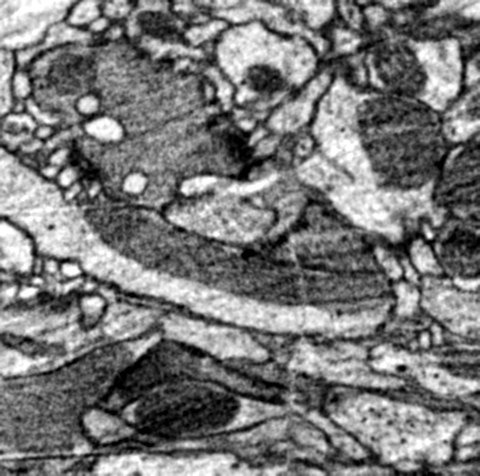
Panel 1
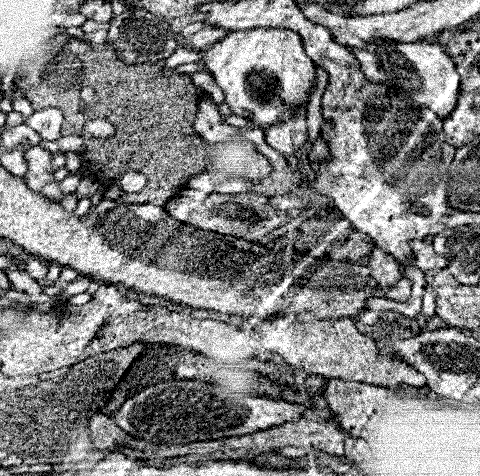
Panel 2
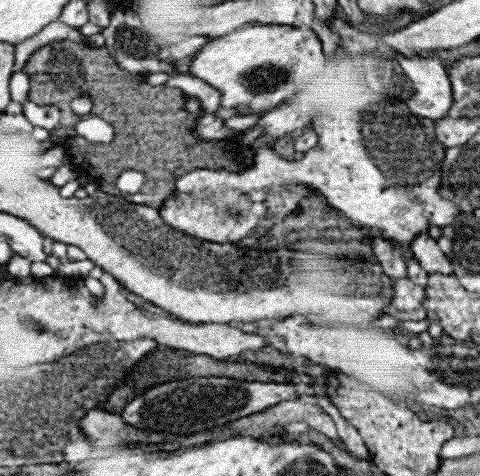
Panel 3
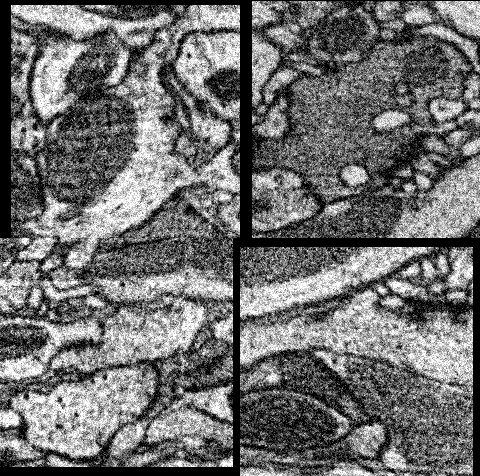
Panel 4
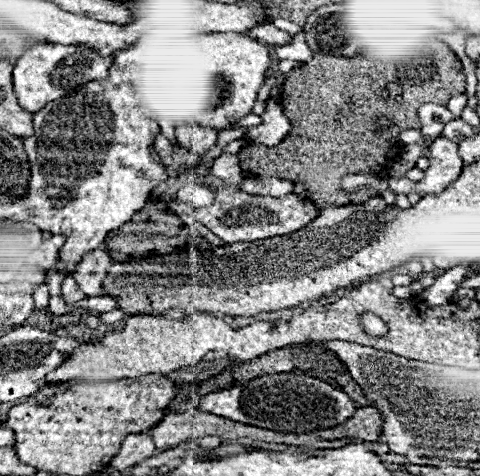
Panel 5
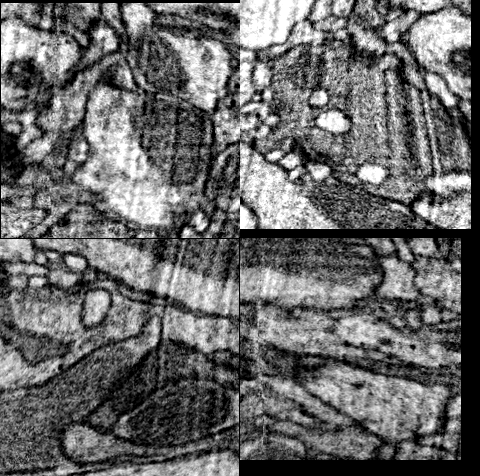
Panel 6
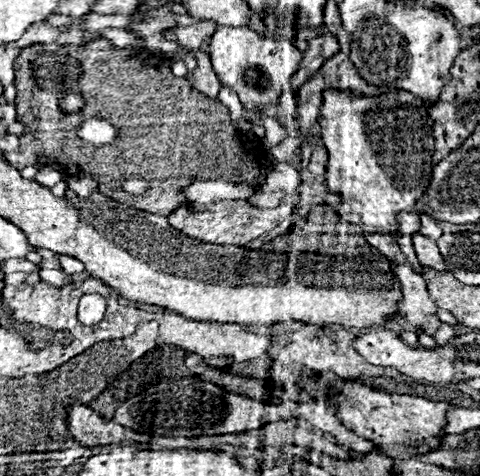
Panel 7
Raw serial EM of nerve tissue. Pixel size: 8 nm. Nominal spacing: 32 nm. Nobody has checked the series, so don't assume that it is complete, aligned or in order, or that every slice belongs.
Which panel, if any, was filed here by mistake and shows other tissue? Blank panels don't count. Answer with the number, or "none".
none

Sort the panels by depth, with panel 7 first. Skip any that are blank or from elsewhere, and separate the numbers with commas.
7, 6, 1, 3, 4, 2, 5

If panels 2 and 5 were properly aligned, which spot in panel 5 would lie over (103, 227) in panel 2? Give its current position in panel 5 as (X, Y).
(379, 223)

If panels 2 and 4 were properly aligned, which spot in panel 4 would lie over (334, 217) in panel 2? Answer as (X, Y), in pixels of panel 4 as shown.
(168, 210)

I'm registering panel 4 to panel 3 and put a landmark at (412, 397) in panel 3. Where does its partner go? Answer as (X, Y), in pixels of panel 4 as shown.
(55, 371)

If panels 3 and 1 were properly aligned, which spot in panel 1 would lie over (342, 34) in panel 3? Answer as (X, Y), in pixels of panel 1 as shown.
(338, 37)

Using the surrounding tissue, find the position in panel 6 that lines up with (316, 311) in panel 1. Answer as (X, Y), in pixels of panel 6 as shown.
(273, 273)

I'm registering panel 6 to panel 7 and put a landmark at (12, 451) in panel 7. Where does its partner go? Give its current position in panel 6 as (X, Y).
(0, 471)

